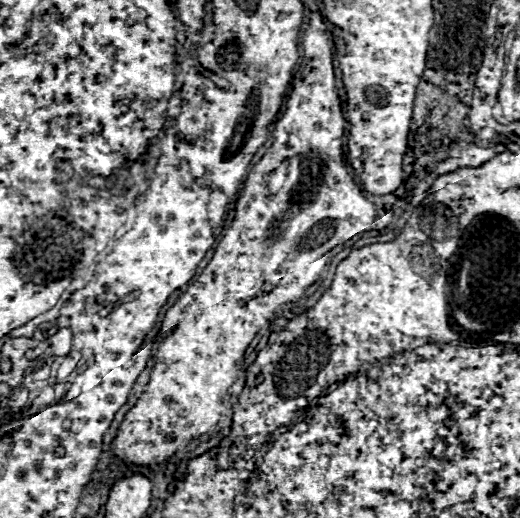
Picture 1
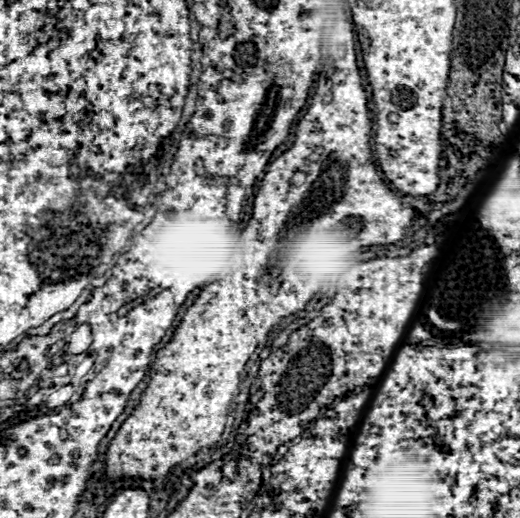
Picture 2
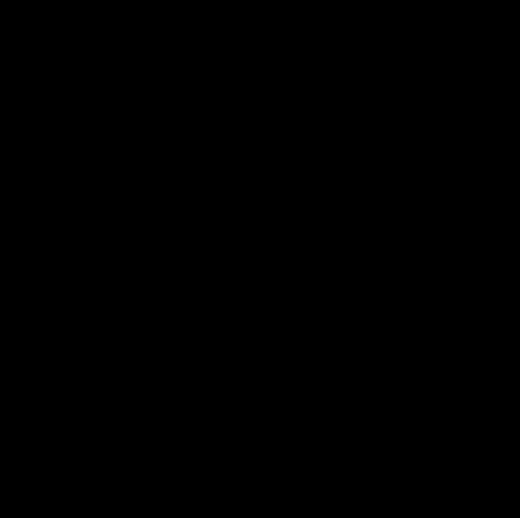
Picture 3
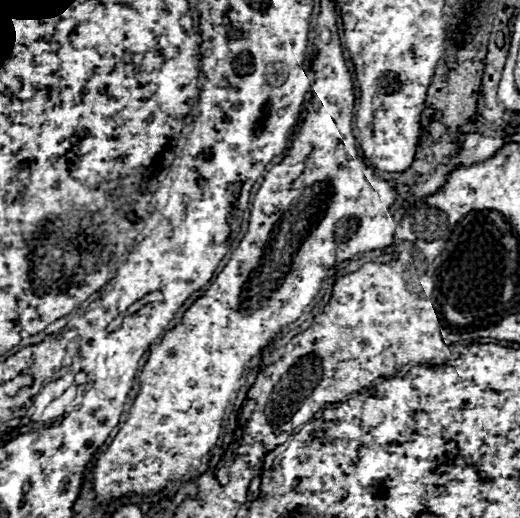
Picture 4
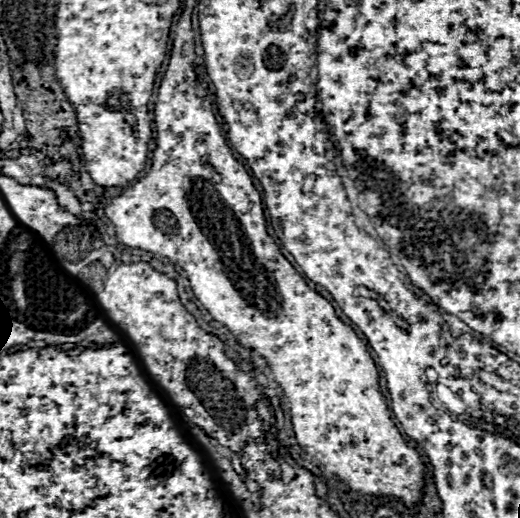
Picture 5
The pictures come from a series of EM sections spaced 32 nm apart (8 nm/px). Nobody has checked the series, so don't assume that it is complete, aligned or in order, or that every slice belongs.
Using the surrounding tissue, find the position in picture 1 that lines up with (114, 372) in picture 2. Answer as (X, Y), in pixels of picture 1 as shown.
(95, 374)

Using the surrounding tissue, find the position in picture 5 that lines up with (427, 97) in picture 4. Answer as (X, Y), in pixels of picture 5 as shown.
(76, 116)

